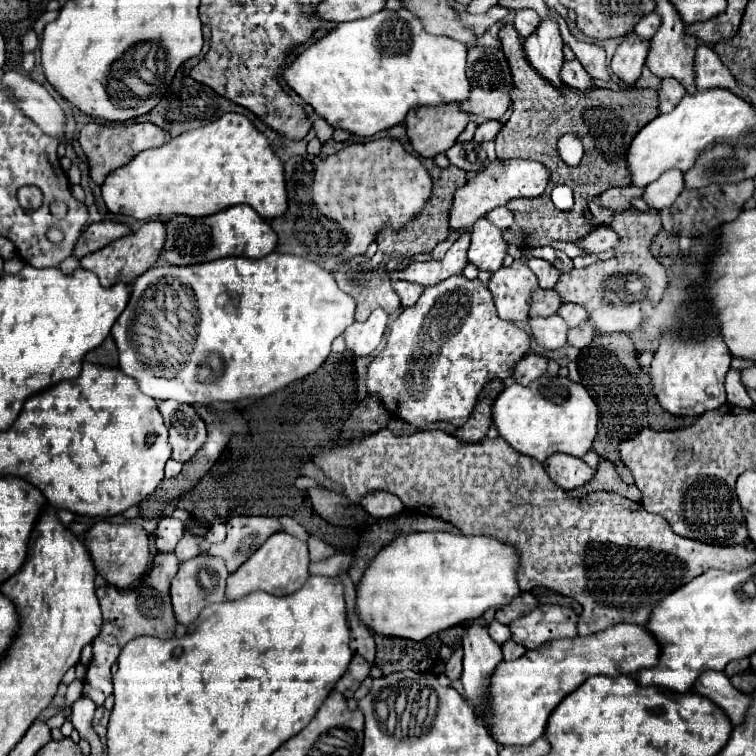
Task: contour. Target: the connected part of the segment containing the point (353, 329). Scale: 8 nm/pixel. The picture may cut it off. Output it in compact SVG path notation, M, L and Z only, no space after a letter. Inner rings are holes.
M384 309L372 311L372 315L364 323L354 323L344 331L344 339L348 349L354 355L370 355L378 349L390 315Z

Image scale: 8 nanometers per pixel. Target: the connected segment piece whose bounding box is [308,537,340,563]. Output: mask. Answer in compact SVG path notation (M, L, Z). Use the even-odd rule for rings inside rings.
M310 537L310 539L308 539L308 547L310 547L310 561L312 561L312 563L324 561L324 559L328 559L328 557L340 553L336 547L332 547L332 545L320 541L318 537Z

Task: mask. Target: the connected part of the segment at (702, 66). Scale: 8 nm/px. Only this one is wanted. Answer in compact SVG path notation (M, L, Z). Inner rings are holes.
M700 45L696 49L694 71L696 71L696 89L698 91L712 89L712 87L724 87L724 89L730 89L730 91L746 97L736 87L734 77L730 75L730 71L722 65L722 61L716 57L716 53L710 47L706 47L706 45Z

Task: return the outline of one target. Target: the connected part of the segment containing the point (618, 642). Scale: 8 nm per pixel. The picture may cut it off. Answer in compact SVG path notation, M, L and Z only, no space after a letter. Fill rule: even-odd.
M616 623L604 631L586 637L558 639L552 643L544 643L538 649L526 651L516 661L502 661L500 667L496 667L496 675L492 675L492 711L496 711L496 727L492 727L490 733L500 745L530 745L546 733L548 717L560 705L560 701L574 689L578 689L588 677L636 675L640 669L656 667L658 661L660 661L660 643L646 627L634 623Z

